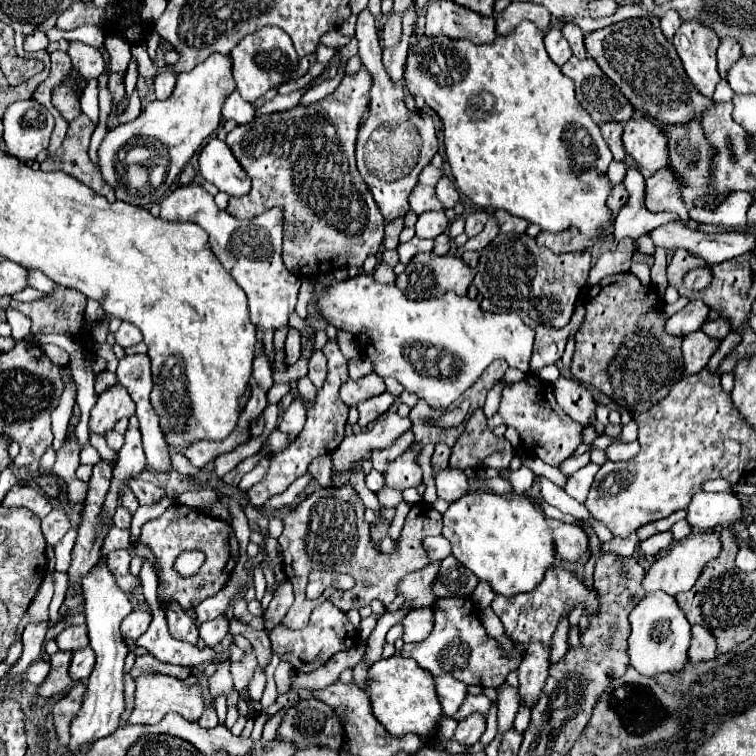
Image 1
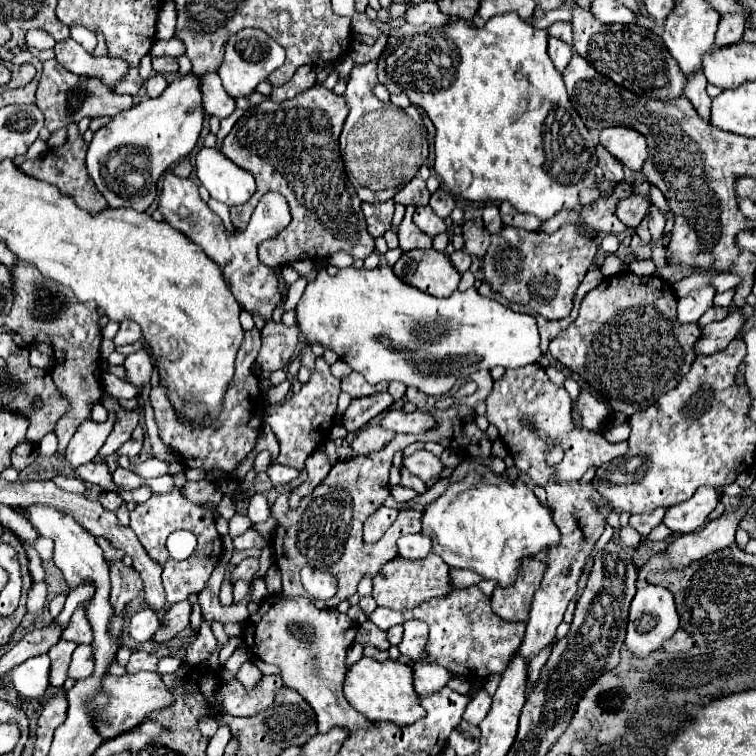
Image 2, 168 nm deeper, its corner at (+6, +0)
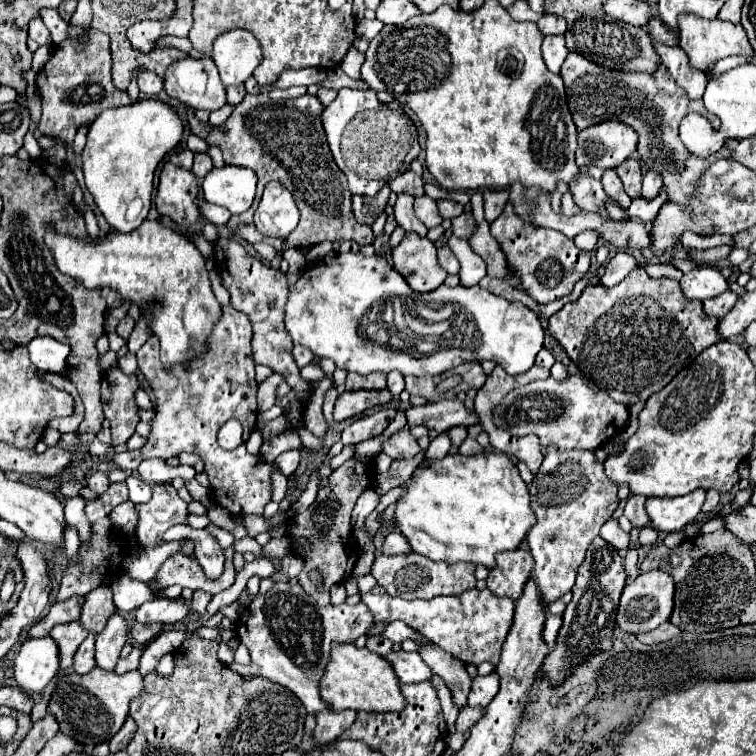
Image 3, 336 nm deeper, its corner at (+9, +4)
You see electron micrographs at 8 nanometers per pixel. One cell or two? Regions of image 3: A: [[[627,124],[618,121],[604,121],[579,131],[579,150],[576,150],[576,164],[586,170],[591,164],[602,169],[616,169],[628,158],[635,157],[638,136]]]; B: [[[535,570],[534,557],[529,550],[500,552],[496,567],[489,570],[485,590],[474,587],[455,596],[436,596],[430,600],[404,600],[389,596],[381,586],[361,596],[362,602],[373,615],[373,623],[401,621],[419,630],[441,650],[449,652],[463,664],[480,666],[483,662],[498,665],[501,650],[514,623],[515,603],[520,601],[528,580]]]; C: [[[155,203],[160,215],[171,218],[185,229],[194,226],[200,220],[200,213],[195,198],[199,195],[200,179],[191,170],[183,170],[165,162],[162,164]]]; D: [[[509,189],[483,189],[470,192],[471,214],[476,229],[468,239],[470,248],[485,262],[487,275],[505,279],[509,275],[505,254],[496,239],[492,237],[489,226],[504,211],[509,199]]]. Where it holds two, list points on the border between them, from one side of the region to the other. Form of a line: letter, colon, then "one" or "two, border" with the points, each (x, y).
A: one
B: two, border (486, 587), (495, 595), (508, 597), (514, 603)
C: one
D: two, border (482, 191), (484, 218), (489, 223)

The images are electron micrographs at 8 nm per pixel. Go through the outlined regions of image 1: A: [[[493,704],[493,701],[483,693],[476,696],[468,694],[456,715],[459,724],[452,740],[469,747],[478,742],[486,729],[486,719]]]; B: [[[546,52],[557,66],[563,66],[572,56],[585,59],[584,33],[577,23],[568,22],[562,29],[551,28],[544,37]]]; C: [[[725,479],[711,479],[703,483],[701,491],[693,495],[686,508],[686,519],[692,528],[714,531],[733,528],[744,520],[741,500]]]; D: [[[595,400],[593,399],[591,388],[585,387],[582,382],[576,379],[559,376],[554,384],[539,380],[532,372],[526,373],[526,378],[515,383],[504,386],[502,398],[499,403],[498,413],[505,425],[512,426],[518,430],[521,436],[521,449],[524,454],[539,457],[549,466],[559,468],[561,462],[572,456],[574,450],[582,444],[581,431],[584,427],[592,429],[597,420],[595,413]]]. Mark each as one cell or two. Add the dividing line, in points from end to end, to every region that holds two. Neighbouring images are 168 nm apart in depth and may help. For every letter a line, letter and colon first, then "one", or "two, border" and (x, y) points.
A: two, border (486, 718), (481, 713), (473, 712), (459, 721)
B: two, border (561, 29), (560, 32), (567, 41), (572, 55)
C: two, border (701, 491), (729, 491), (733, 493)
D: two, border (552, 384), (556, 403), (583, 427)

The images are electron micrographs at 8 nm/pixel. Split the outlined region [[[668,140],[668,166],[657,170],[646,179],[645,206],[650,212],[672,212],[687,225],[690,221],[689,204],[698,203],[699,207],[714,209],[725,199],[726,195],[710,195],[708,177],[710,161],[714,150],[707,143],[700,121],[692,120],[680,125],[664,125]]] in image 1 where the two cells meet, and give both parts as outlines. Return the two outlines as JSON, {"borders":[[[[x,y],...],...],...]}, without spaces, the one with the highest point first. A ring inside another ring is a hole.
{"borders":[[[[692,120],[680,125],[664,125],[663,129],[668,140],[669,160],[668,165],[677,173],[682,181],[681,195],[683,202],[687,204],[698,203],[699,207],[714,209],[725,199],[726,195],[710,195],[708,189],[708,177],[710,173],[710,161],[714,150],[707,143],[704,130],[700,121]]],[[[669,165],[646,179],[645,206],[650,212],[672,212],[687,225],[689,204],[683,202],[682,181]]]]}

